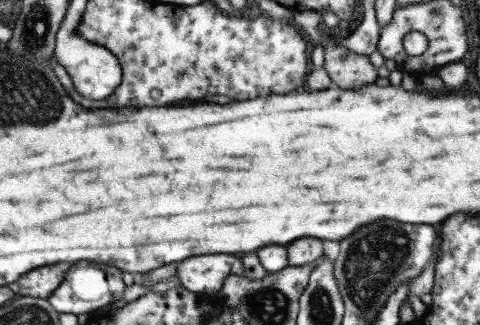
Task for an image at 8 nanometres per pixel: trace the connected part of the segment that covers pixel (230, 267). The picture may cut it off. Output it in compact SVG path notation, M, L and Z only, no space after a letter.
M206 255L184 261L179 279L192 292L214 296L220 295L230 275L244 275L244 271L244 261L234 255Z

